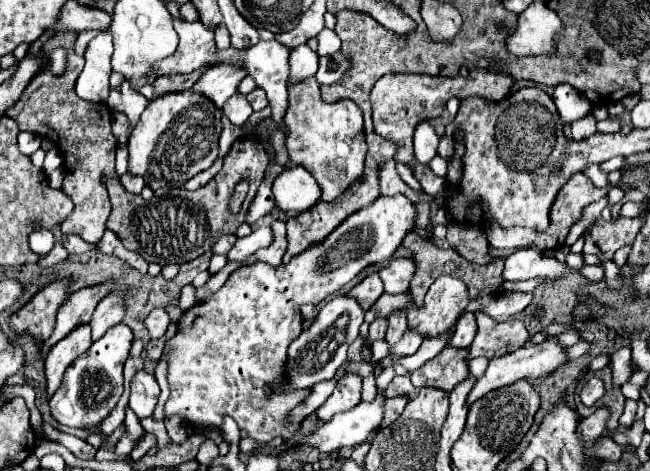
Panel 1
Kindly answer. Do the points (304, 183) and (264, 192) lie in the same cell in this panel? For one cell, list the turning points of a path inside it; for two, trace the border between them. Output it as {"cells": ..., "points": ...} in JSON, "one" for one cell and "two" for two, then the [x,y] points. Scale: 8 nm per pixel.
{"cells":"two","points":[[276,209],[275,198],[272,194],[272,184],[274,178],[277,175],[279,175],[280,172],[283,172],[284,166]]}

